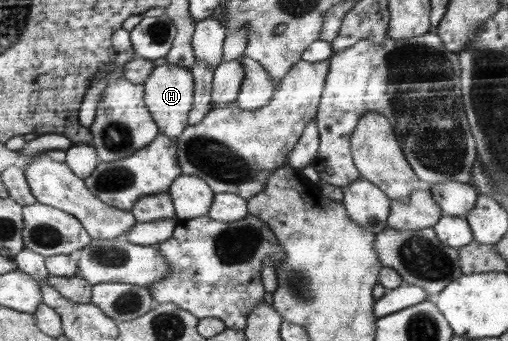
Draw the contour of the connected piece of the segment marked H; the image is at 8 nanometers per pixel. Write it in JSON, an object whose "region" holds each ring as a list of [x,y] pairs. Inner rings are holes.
{"region":[[[158,62],[143,84],[146,90],[146,104],[152,118],[159,125],[159,134],[177,137],[186,130],[188,116],[194,110],[195,79],[191,69],[184,65]]]}

